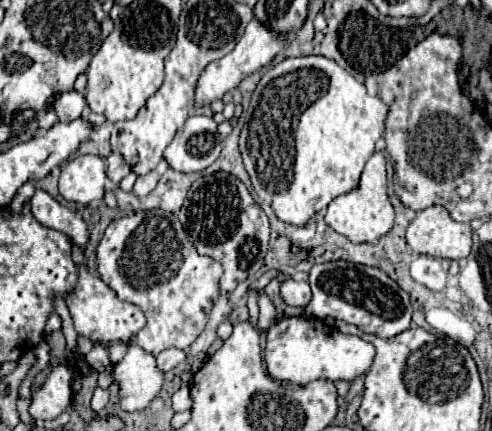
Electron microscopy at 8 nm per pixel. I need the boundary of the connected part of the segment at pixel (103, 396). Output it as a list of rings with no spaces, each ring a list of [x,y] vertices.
[[[96,387],[96,389],[94,389],[94,395],[92,395],[92,409],[94,409],[94,411],[100,411],[100,409],[108,403],[108,397],[110,397],[110,393],[108,393],[106,389]]]

